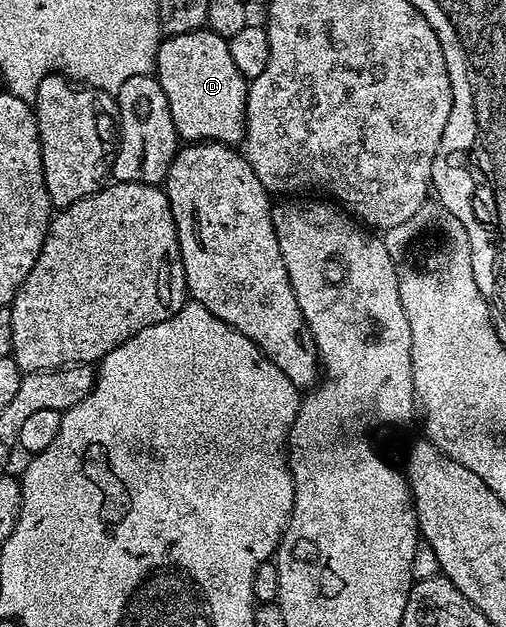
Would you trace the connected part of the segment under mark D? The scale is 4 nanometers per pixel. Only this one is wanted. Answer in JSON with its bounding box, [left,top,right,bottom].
[154,27,249,147]

